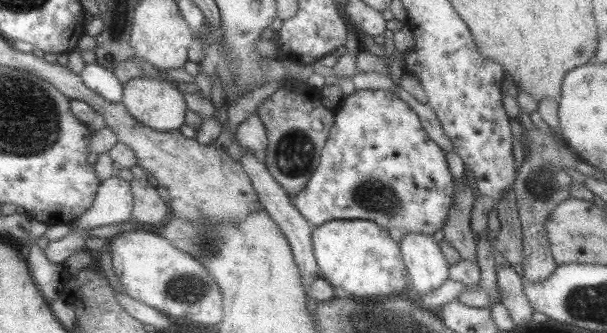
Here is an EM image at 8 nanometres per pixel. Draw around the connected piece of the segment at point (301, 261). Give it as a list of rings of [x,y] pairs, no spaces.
[[[241,149],[240,164],[248,175],[251,185],[258,195],[259,203],[263,205],[263,210],[271,217],[271,220],[279,227],[279,230],[287,243],[291,248],[291,254],[293,254],[293,260],[299,268],[299,274],[301,274],[301,286],[305,290],[305,297],[307,297],[307,310],[309,315],[313,317],[315,312],[315,306],[317,301],[311,299],[307,294],[309,286],[313,283],[314,279],[321,277],[317,263],[315,263],[315,257],[313,255],[313,245],[311,243],[311,228],[309,228],[308,222],[300,215],[297,208],[289,201],[288,193],[273,179],[273,176],[267,171],[266,165],[259,161],[254,153],[244,153],[244,149]]]

